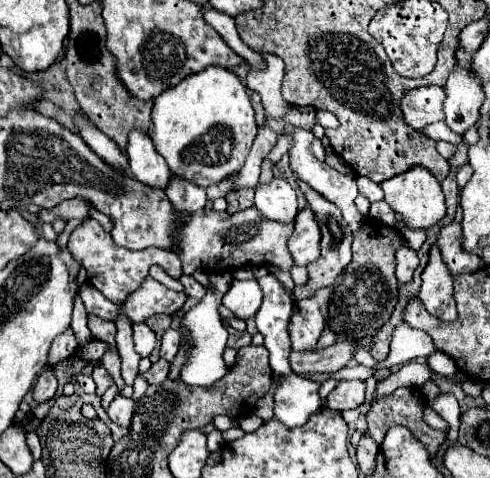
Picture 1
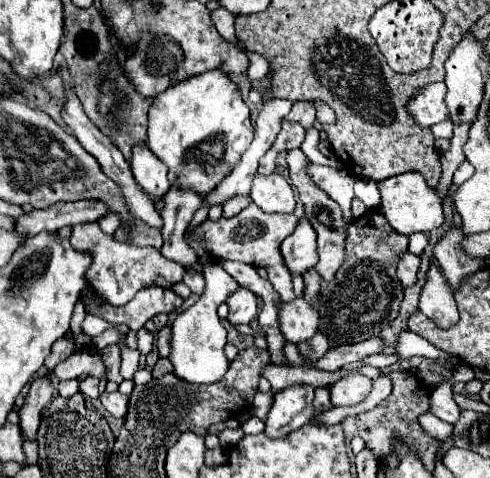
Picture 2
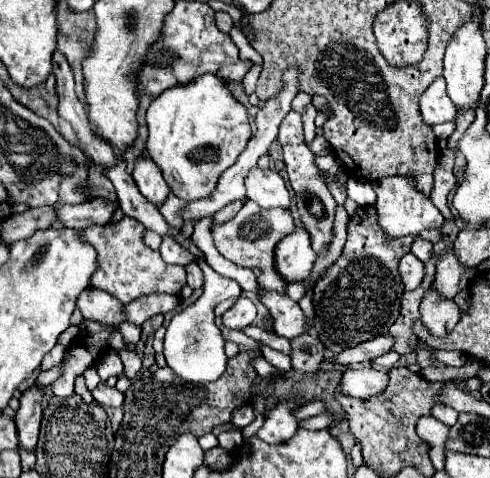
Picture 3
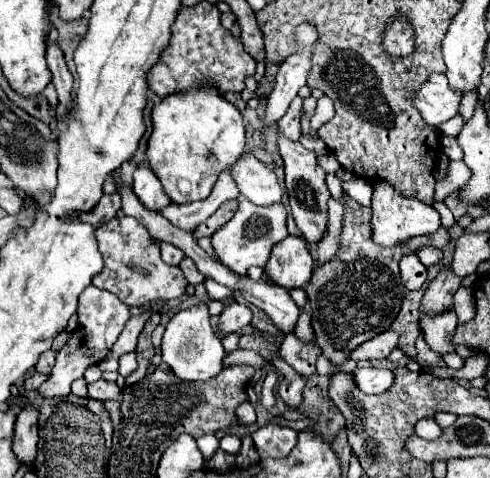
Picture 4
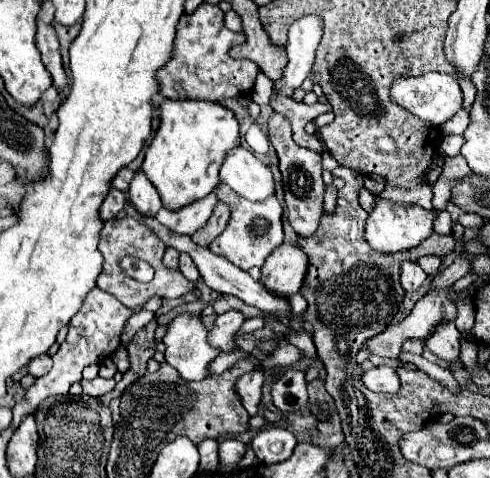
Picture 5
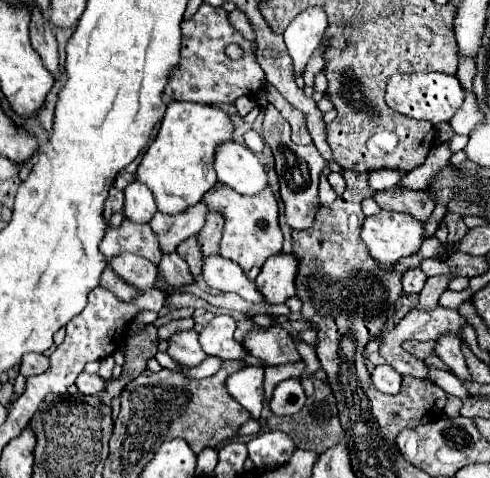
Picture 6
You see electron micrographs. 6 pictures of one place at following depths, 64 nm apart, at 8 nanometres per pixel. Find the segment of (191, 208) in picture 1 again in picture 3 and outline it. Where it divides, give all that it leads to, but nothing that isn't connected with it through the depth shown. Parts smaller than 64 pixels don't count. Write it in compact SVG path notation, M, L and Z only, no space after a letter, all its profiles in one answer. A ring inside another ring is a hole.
M172 192L168 194L168 200L164 200L164 204L160 206L160 214L168 220L168 224L184 226L184 220L180 220L180 208L184 208L184 202L188 200L180 200L178 196L172 196ZM164 236L160 254L164 262L170 262L170 264L188 264L190 262L188 258L192 258L192 252L188 252L188 248L184 248L174 236Z

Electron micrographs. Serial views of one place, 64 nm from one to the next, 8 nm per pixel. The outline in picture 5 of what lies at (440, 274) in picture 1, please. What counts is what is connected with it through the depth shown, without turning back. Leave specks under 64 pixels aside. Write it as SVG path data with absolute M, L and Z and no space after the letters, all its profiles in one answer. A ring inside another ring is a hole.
M440 324L440 328L434 328L432 336L428 336L428 340L424 340L424 344L440 360L454 362L454 360L458 360L460 332L456 330L454 324Z

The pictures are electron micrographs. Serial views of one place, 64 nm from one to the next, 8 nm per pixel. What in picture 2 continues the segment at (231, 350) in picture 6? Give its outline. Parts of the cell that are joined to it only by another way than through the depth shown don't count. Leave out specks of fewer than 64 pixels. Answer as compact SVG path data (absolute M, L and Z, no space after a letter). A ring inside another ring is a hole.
M238 286L236 292L232 292L232 296L228 296L226 304L230 308L230 324L248 324L258 314L258 296L242 286Z

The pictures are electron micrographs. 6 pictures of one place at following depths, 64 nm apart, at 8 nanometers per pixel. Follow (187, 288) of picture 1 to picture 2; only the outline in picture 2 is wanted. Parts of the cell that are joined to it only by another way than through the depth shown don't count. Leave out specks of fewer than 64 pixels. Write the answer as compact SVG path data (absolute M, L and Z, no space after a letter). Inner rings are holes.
M188 268L186 270L186 274L184 274L184 280L182 280L194 294L202 294L204 292L204 278L202 278L202 274L198 274L198 272L194 272L192 268Z

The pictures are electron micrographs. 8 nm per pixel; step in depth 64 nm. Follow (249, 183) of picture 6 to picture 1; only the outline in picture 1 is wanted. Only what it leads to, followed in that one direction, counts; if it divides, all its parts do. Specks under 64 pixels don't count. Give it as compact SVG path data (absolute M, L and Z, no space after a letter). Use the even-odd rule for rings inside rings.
M274 178L270 184L258 184L254 206L268 220L276 220L282 224L292 224L298 214L296 192L282 178Z

